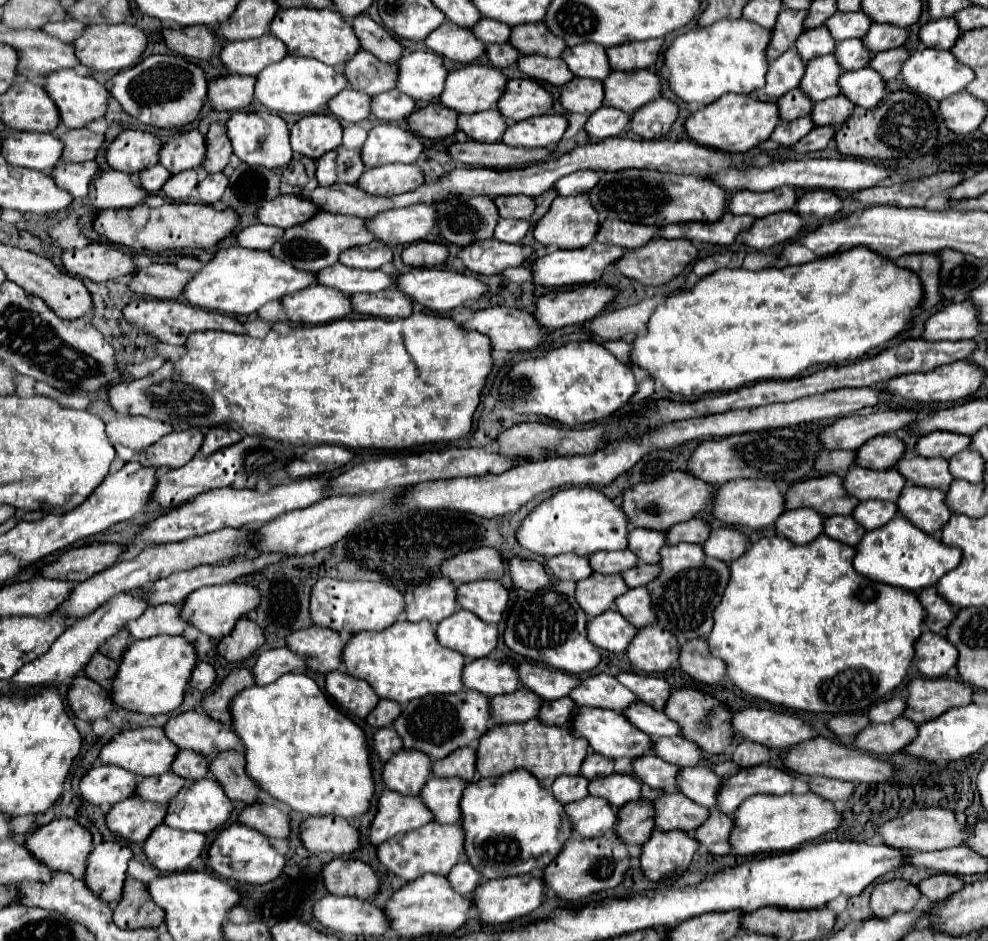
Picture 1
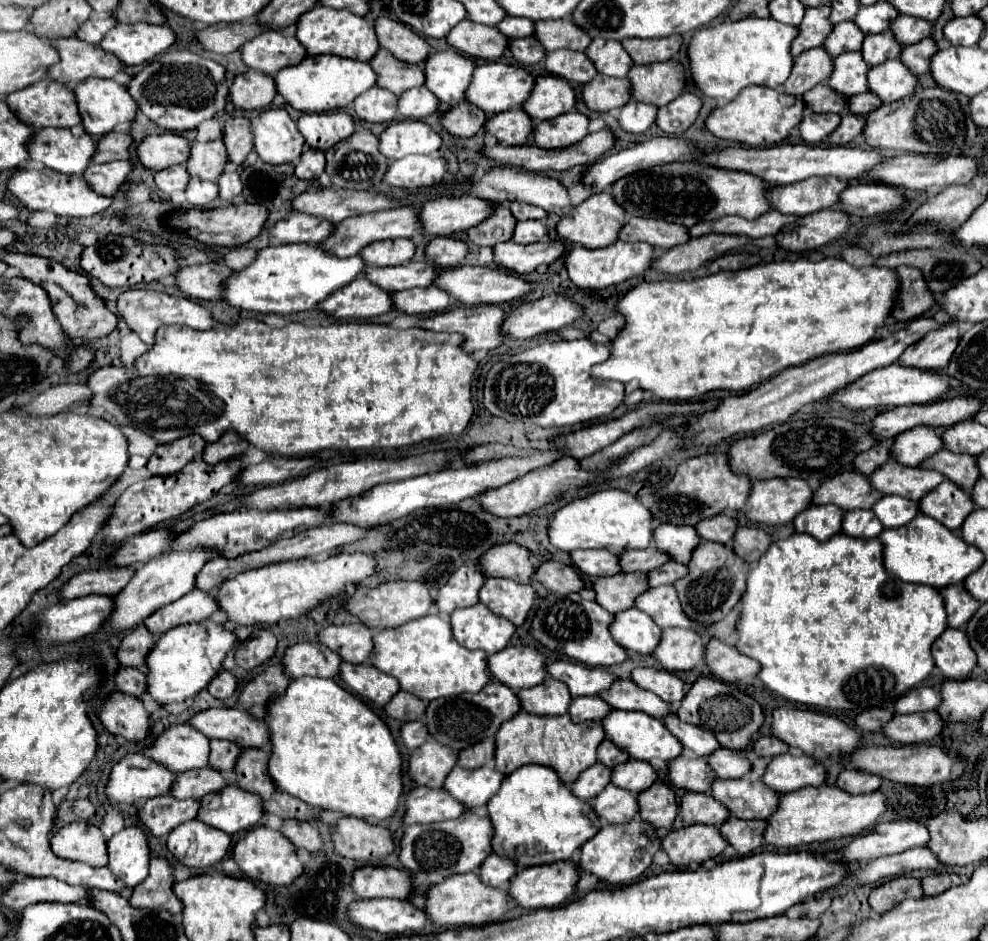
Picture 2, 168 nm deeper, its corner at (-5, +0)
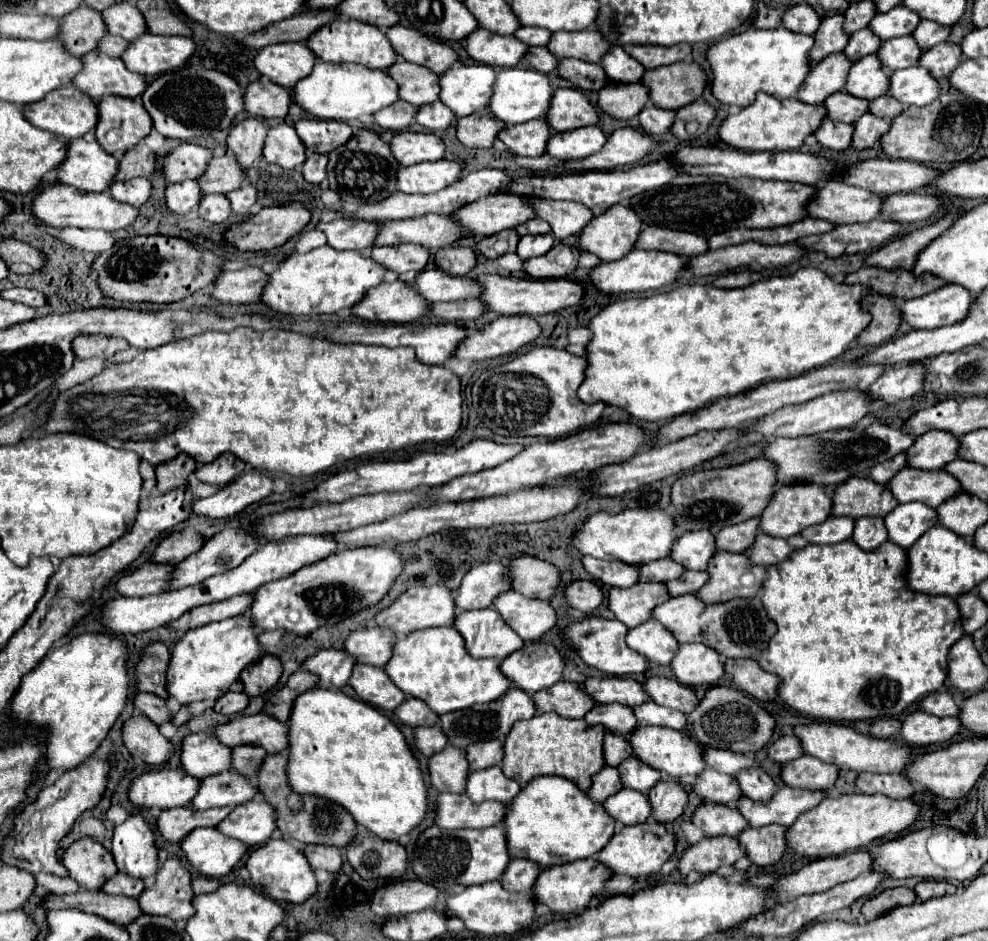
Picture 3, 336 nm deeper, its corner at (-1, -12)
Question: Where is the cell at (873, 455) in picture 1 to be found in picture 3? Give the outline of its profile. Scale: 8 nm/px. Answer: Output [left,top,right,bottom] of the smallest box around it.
[908,430,960,468]

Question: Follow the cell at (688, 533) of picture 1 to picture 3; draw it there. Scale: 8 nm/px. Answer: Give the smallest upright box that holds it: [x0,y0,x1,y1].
[716,518,760,552]

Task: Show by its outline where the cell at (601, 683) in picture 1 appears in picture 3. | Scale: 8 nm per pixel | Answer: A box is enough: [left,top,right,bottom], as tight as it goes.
[634,702,688,730]

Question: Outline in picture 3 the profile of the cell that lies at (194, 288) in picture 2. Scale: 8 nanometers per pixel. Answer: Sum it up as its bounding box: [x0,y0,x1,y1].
[212,266,266,304]

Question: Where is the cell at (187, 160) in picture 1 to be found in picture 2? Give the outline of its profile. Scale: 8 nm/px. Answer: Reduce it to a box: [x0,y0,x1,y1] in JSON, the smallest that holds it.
[188,140,226,182]

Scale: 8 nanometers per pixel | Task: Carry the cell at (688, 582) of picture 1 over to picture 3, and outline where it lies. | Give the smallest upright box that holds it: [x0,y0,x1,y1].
[698,552,766,604]

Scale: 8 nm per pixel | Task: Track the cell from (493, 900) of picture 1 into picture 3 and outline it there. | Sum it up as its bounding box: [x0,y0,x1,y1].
[534,858,612,914]

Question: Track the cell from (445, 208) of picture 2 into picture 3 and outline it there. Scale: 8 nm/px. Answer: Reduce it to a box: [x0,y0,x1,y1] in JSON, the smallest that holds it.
[454,194,536,236]

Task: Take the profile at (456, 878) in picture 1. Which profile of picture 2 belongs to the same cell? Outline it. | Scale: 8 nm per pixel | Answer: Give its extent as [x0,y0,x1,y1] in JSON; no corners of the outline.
[478,854,516,890]

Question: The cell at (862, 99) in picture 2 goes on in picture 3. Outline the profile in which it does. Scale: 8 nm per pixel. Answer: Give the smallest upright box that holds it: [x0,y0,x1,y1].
[870,96,904,120]

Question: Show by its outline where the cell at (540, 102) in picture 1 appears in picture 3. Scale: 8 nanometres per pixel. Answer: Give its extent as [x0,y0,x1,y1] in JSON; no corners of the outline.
[546,88,600,132]

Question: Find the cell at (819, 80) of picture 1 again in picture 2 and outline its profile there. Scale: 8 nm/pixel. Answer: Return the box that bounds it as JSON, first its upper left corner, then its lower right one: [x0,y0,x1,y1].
[828,52,868,98]

